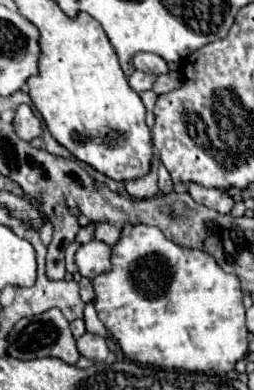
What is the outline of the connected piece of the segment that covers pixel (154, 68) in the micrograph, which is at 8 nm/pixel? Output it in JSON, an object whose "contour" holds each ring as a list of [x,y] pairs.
{"contour":[[[144,51],[136,53],[132,57],[132,65],[136,69],[140,69],[140,71],[150,71],[154,75],[160,75],[160,73],[168,71],[168,65],[166,65],[166,61],[162,57],[158,57],[154,53],[144,53]]]}

